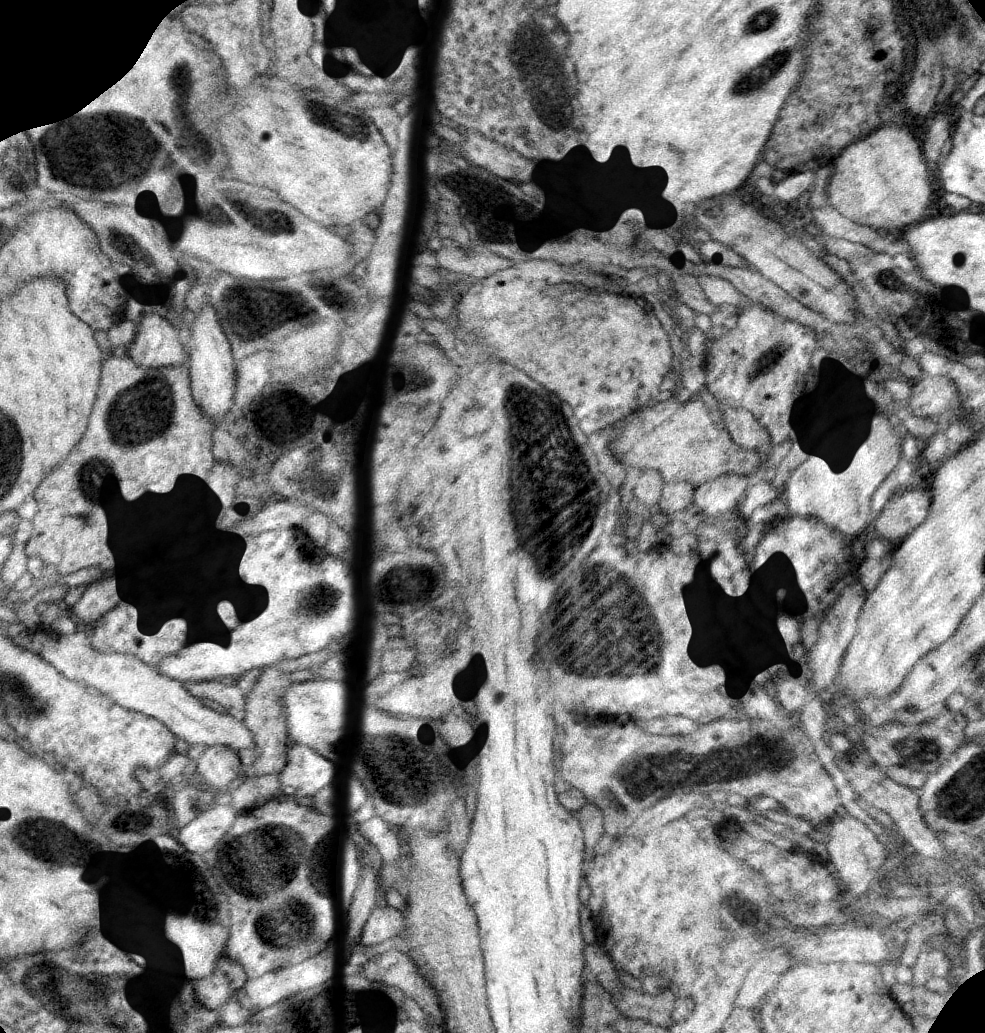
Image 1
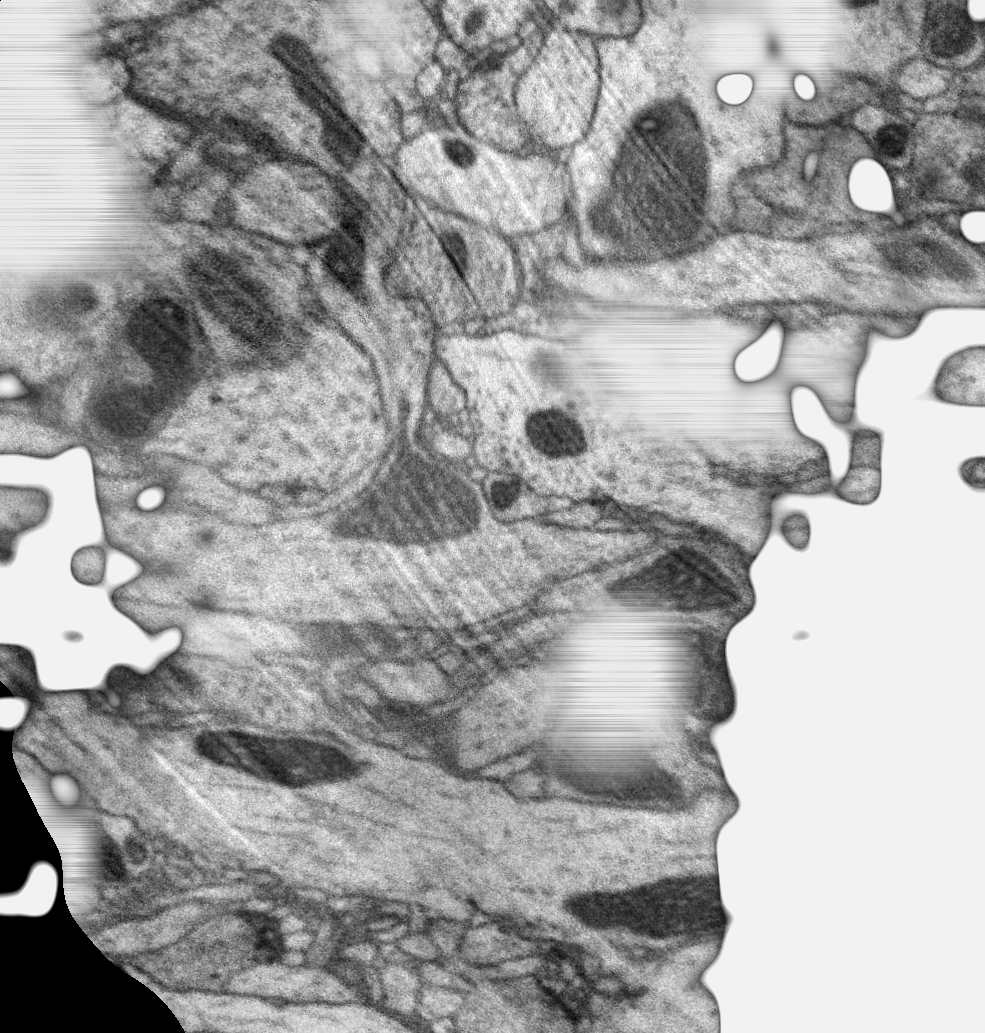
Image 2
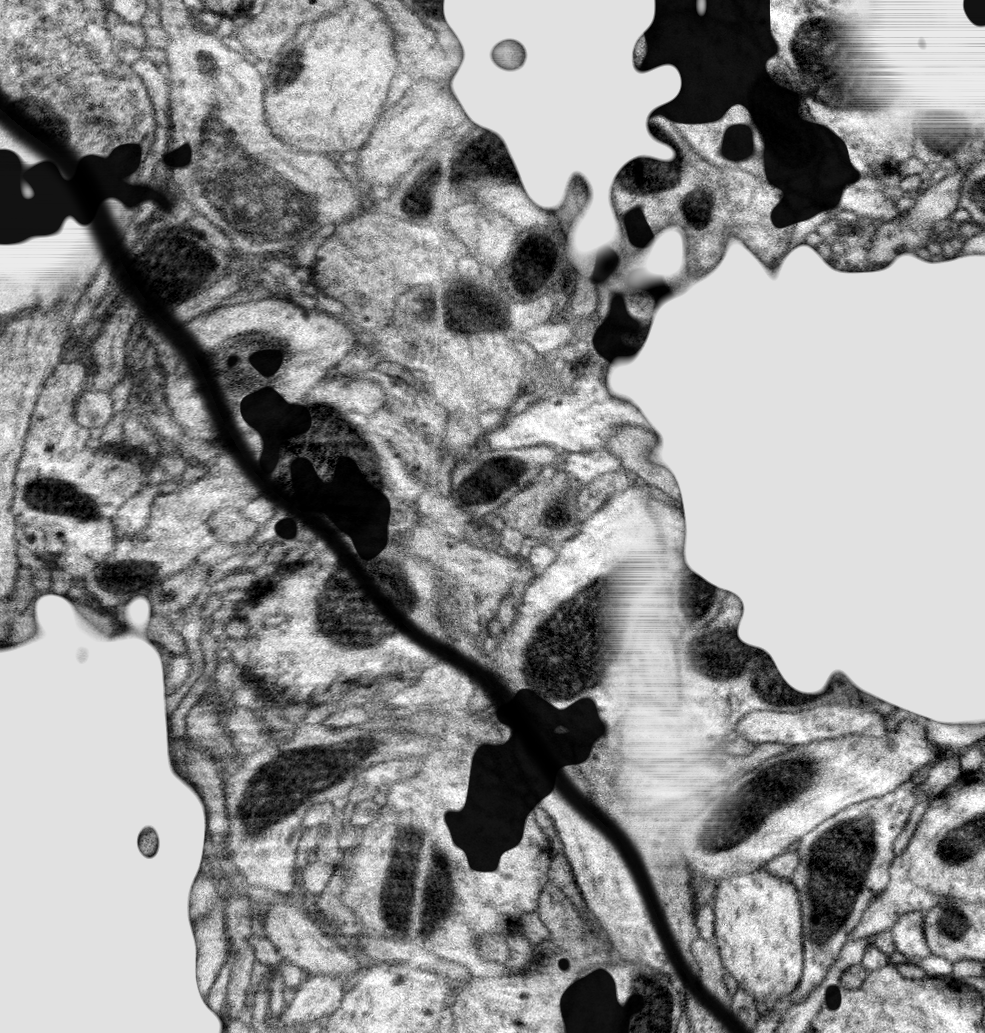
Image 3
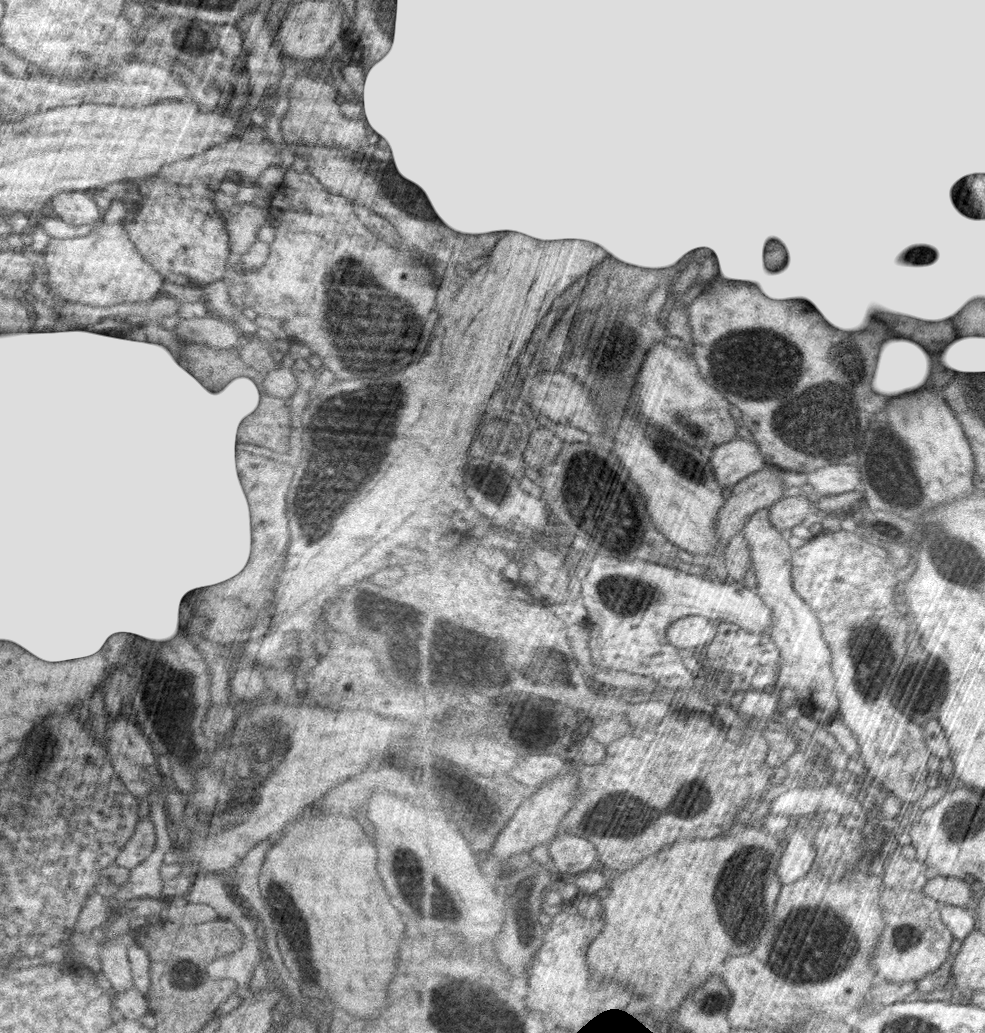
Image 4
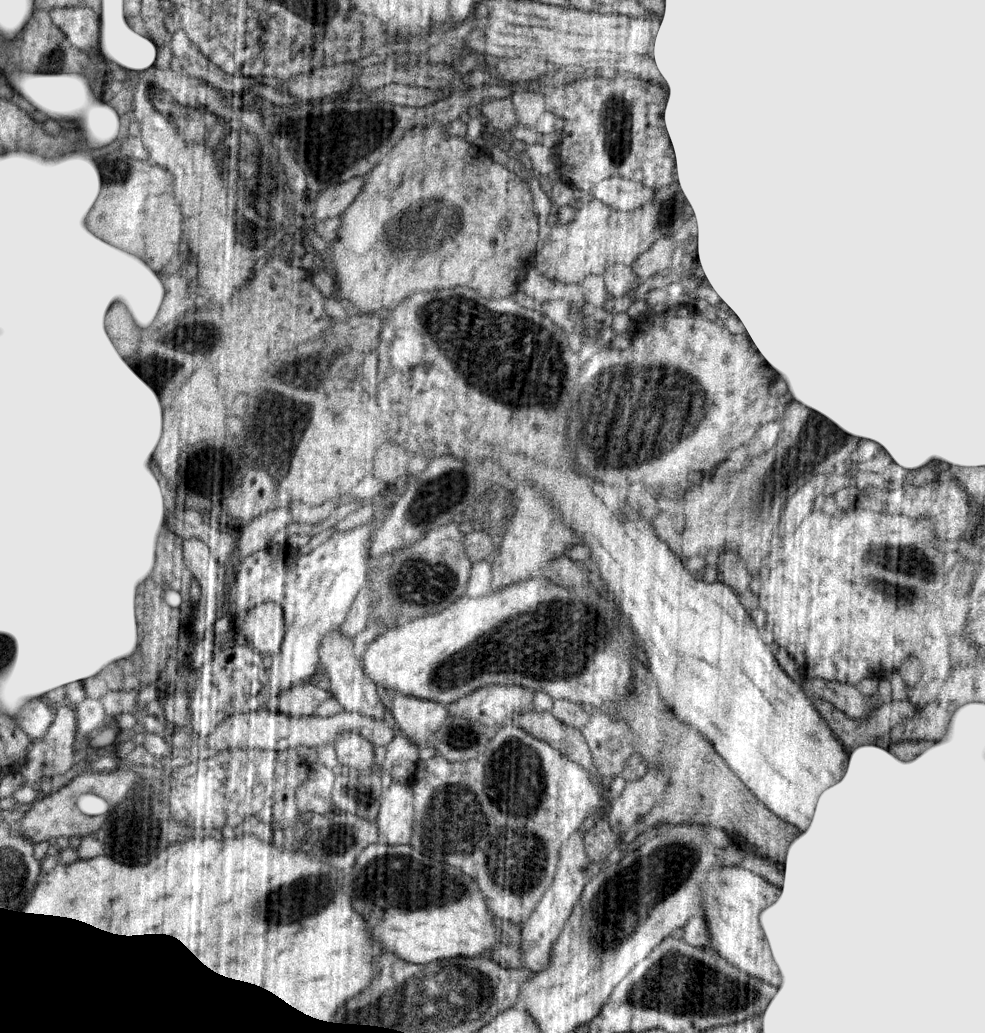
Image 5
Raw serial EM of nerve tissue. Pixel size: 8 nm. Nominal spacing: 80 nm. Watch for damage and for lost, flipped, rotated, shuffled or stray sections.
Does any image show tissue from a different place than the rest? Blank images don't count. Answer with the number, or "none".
2

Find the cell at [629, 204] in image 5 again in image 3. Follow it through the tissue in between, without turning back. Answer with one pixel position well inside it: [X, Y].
[129, 518]

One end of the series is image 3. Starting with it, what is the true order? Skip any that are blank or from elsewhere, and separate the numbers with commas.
3, 5, 1, 4

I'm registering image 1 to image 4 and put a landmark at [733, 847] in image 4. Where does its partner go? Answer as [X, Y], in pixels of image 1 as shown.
[26, 467]

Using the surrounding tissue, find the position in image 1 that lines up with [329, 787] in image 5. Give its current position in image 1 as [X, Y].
[171, 773]

